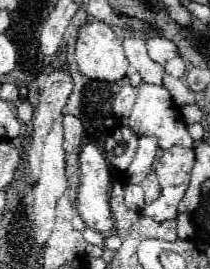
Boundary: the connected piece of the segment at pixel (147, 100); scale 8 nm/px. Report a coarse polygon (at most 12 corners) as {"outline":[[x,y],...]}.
{"outline":[[139,86],[129,116],[135,134],[161,150],[194,147],[171,94]]}

